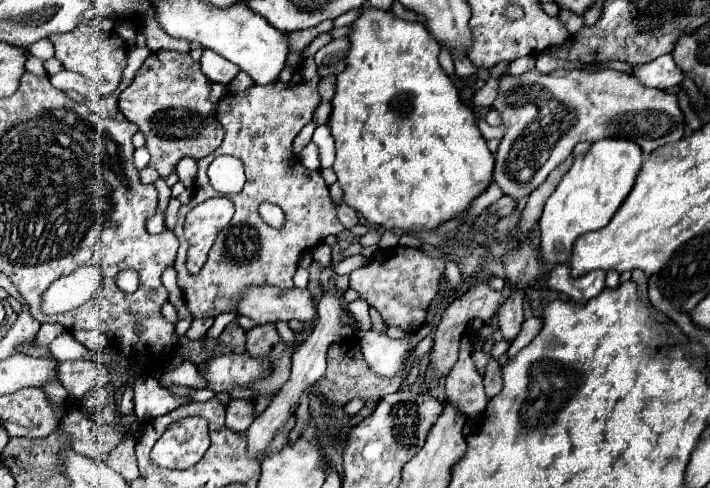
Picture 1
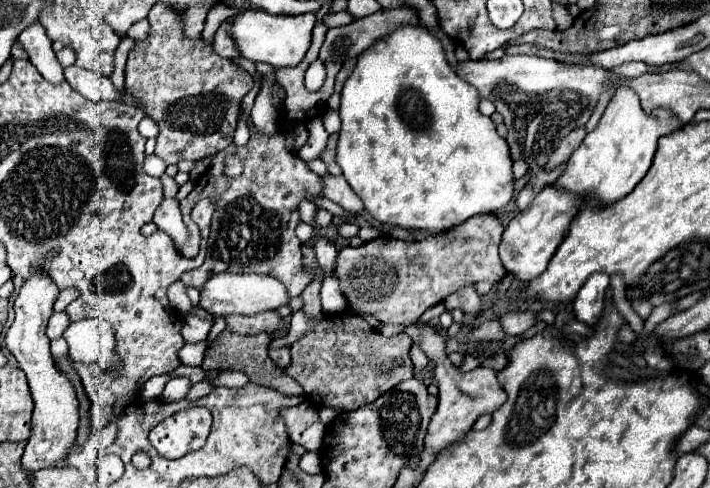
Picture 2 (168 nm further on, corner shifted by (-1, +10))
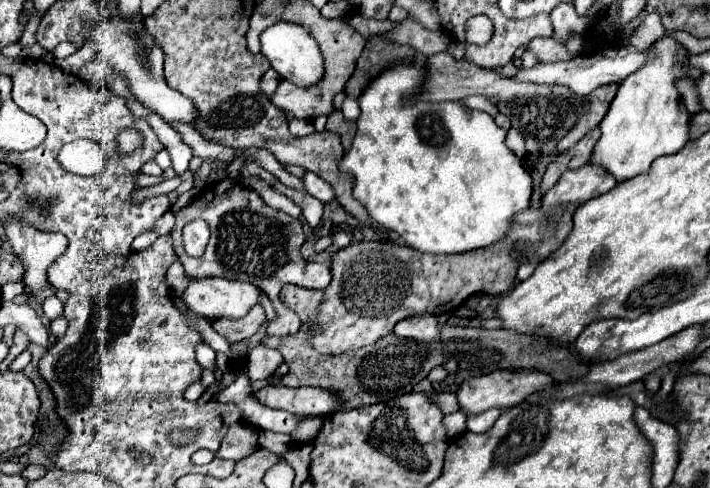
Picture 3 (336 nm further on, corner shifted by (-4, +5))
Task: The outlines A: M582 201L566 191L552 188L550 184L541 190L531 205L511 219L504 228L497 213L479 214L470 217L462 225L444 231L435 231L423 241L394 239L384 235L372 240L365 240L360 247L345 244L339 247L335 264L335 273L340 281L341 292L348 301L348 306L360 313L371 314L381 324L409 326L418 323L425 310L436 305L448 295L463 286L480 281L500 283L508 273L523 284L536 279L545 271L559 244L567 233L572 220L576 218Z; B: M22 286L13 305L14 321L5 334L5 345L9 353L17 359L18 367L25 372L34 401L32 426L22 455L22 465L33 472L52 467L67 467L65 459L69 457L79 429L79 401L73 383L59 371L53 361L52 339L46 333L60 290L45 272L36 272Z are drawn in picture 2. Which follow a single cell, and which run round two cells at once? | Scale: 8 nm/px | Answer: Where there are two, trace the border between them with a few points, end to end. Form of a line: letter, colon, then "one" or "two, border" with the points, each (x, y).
A: two, border (504, 228), (497, 251), (506, 273)
B: one

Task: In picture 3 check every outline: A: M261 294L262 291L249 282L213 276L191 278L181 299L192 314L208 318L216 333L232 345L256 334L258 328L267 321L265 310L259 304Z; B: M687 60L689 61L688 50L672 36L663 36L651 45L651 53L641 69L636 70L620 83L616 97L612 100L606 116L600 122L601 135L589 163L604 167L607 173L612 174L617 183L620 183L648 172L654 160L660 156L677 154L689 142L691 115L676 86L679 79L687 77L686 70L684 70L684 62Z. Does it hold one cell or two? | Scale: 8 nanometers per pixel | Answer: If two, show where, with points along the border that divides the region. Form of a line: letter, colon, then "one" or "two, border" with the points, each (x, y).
A: two, border (258, 303), (242, 317), (217, 317), (211, 321)
B: one

